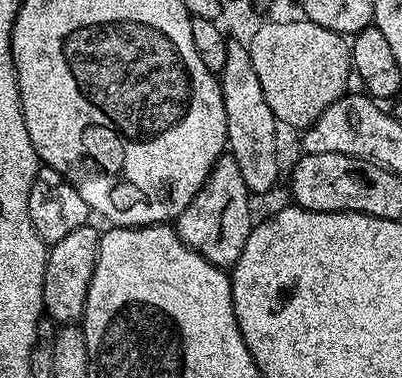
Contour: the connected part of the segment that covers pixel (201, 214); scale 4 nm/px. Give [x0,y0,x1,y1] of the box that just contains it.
[176,155,252,266]

